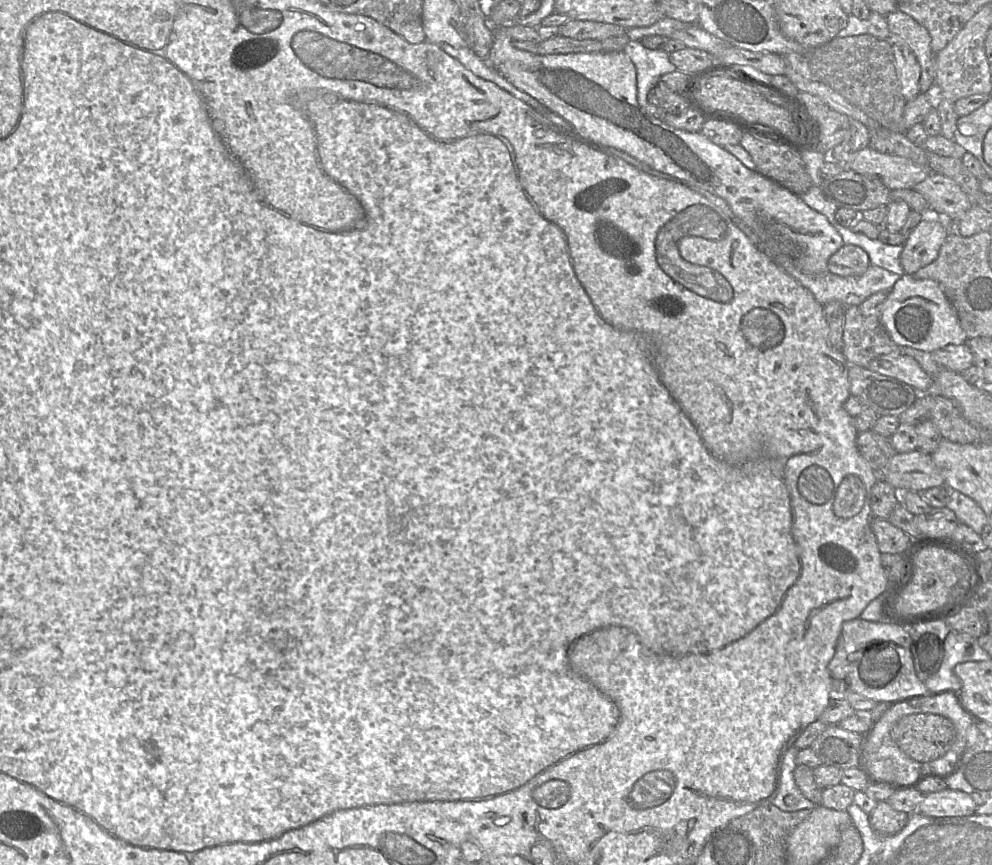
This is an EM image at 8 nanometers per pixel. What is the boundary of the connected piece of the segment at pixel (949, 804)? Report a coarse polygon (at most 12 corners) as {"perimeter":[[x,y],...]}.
{"perimeter":[[961,790],[924,794],[917,812],[933,817],[973,815],[976,804]]}

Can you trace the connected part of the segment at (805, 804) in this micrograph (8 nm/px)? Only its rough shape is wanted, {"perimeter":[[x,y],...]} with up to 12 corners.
{"perimeter":[[799,749],[785,752],[778,791],[770,801],[782,811],[818,806],[795,782]]}

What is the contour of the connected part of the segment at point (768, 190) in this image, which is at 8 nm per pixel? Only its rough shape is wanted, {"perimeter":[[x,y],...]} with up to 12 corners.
{"perimeter":[[624,50],[486,62],[564,119],[701,194],[783,270],[844,245],[800,196],[637,101]]}

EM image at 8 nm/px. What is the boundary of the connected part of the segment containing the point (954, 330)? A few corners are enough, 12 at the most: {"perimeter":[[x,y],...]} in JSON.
{"perimeter":[[904,274],[880,321],[899,347],[968,339],[938,283]]}

